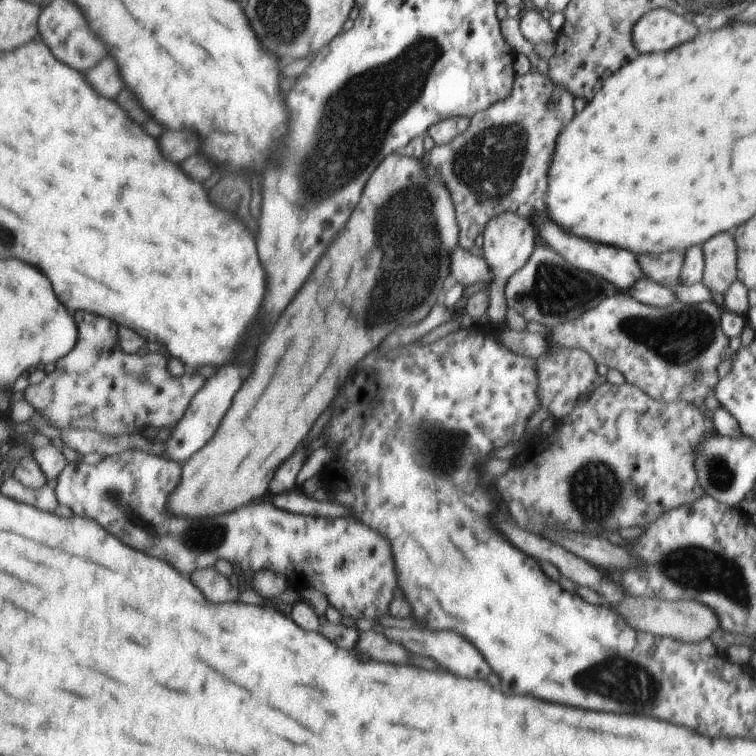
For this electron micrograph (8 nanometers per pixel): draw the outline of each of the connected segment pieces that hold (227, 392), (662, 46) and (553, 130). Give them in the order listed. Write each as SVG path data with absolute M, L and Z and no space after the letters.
M236 364L222 368L214 378L210 378L208 386L200 392L200 398L196 398L196 406L192 406L192 414L188 414L188 418L183 418L183 421L173 430L168 440L168 452L164 454L164 457L174 462L186 462L198 450L202 450L214 438L224 416L232 408L236 394L242 390L242 384L244 384L242 366L236 366Z
M659 8L644 14L636 22L635 46L640 53L664 53L694 40L698 28L671 10Z
M537 71L520 75L516 78L516 84L512 86L512 94L508 94L508 98L472 116L466 133L447 145L434 145L432 150L424 154L422 162L437 168L443 184L449 194L452 194L458 218L456 224L460 229L460 247L464 250L470 251L476 240L474 236L487 228L488 216L496 218L502 212L514 212L530 220L534 212L544 210L542 196L547 196L548 170L551 169L552 158L555 157L556 140L564 126L575 116L574 99L572 94L556 86L545 74Z

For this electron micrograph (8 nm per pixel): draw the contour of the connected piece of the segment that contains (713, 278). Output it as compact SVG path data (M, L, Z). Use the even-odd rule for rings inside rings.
M729 232L716 234L710 241L703 245L703 255L706 259L704 266L703 284L708 286L712 292L723 294L737 280L737 248L734 236Z

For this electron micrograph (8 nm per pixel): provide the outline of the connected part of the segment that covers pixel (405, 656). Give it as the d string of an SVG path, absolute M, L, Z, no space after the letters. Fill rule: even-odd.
M370 629L362 634L358 640L358 650L368 654L370 658L376 658L378 662L392 662L392 664L408 664L410 654L396 642L390 642L382 632L378 633Z

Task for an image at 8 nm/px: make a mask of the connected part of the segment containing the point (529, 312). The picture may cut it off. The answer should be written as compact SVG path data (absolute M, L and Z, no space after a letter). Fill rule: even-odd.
M550 245L535 246L530 260L522 269L512 274L505 289L507 308L514 308L527 322L538 322L551 329L596 308L612 294L624 294L624 290L616 290L616 286L600 276L578 270L563 255L552 250Z

